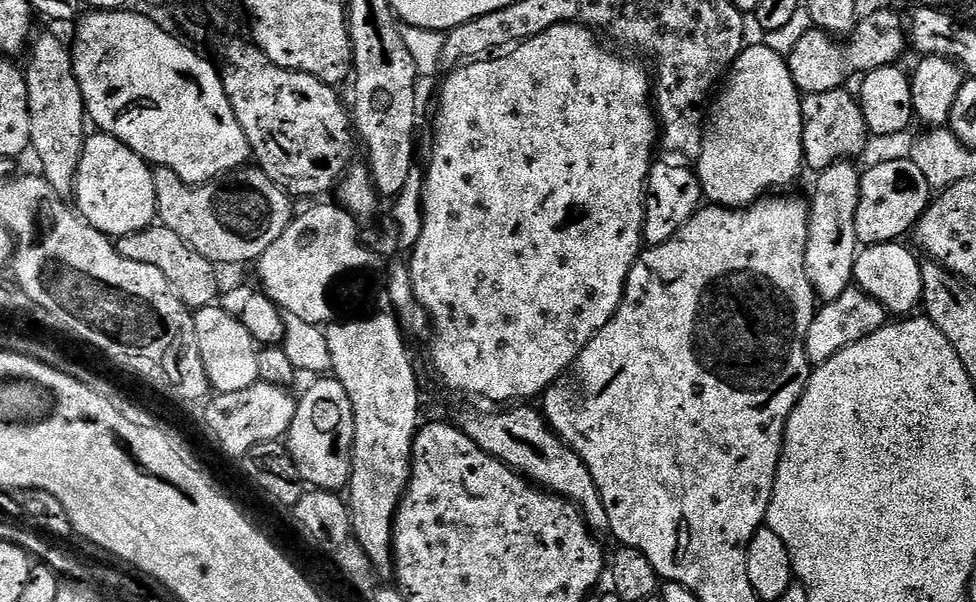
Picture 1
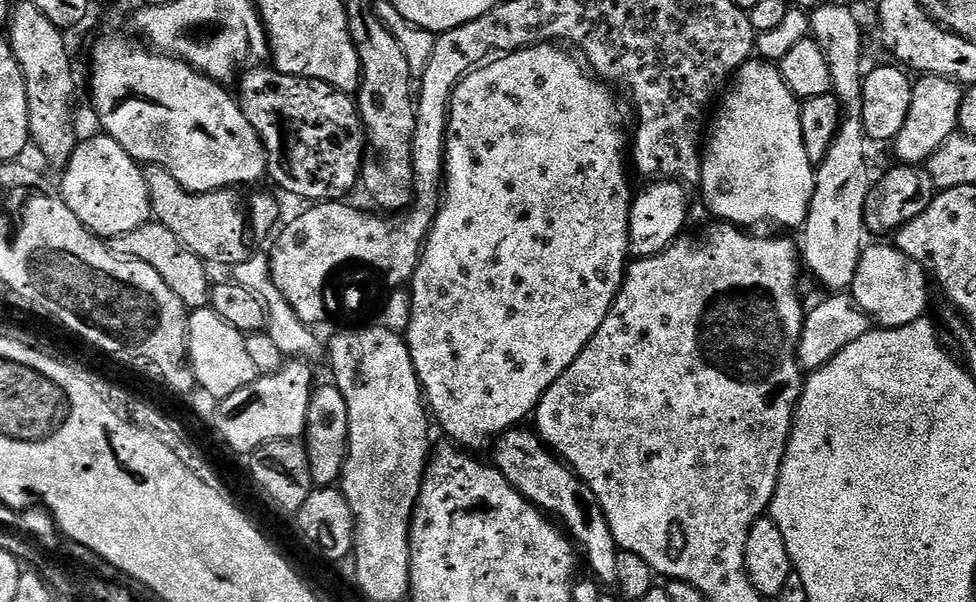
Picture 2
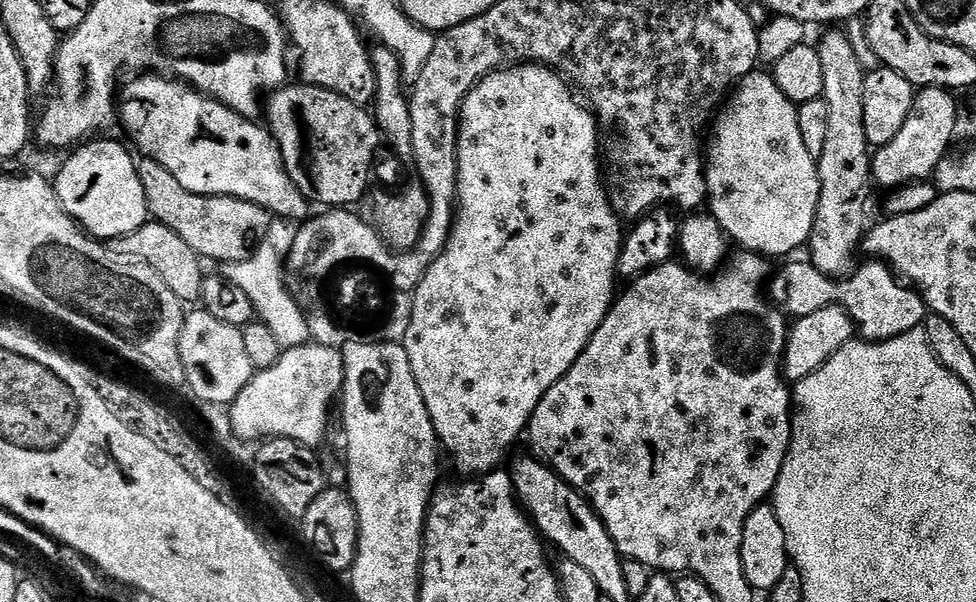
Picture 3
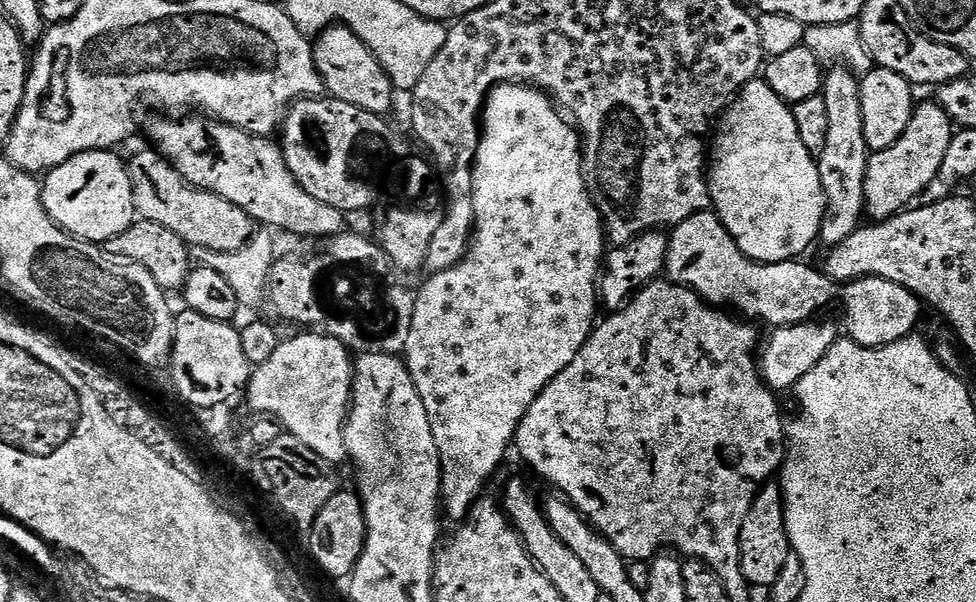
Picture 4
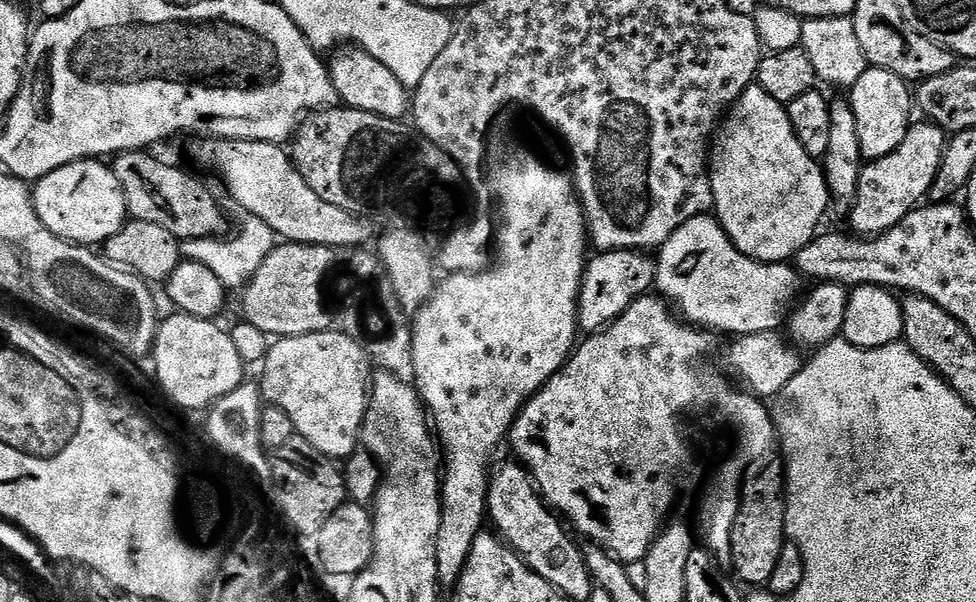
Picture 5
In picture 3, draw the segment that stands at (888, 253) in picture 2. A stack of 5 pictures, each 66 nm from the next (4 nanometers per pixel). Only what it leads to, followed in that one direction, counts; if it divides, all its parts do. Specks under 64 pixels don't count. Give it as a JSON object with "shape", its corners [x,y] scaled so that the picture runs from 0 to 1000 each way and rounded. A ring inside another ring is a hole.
{"shape":[[[813,430],[799,452],[795,467],[792,463],[789,492],[808,527],[819,528],[826,522],[834,522],[834,515],[842,515],[848,505],[860,505],[866,512],[877,540],[878,553],[890,568],[920,561],[920,555],[928,555],[928,548],[936,548],[948,537],[953,513],[942,485],[923,465],[909,439],[890,430],[877,453],[864,462],[853,462],[842,455],[827,430]]]}

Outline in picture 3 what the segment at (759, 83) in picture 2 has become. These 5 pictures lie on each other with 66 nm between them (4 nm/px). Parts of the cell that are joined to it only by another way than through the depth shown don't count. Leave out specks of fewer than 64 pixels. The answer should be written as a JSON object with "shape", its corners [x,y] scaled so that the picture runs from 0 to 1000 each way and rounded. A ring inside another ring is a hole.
{"shape":[[[773,116],[766,126],[762,128],[761,133],[758,135],[757,140],[751,145],[748,158],[743,164],[740,178],[735,184],[732,194],[732,204],[727,213],[727,231],[723,239],[723,291],[725,296],[725,331],[723,334],[724,344],[730,344],[727,347],[727,355],[732,364],[738,370],[740,375],[740,382],[742,384],[742,390],[747,394],[749,404],[751,407],[757,409],[759,414],[768,417],[768,419],[777,419],[780,425],[784,429],[792,429],[791,425],[807,425],[810,427],[813,422],[810,419],[816,419],[819,412],[823,414],[825,407],[827,407],[828,397],[830,395],[830,389],[834,382],[834,362],[838,355],[838,329],[840,327],[840,281],[838,277],[837,261],[832,259],[830,256],[830,249],[826,249],[826,236],[822,236],[822,216],[818,216],[818,189],[816,188],[817,174],[811,173],[809,169],[809,163],[805,163],[805,156],[801,156],[801,150],[797,150],[797,136],[792,130],[786,118],[779,120],[780,116]]]}

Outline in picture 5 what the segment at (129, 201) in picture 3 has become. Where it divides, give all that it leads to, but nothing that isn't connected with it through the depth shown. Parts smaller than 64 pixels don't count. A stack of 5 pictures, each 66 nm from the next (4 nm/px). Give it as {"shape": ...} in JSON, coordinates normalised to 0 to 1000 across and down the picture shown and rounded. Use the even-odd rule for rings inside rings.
{"shape":[[[101,264],[77,266],[43,297],[32,314],[33,341],[43,375],[65,399],[87,409],[102,409],[132,364],[125,309],[114,277]]]}

